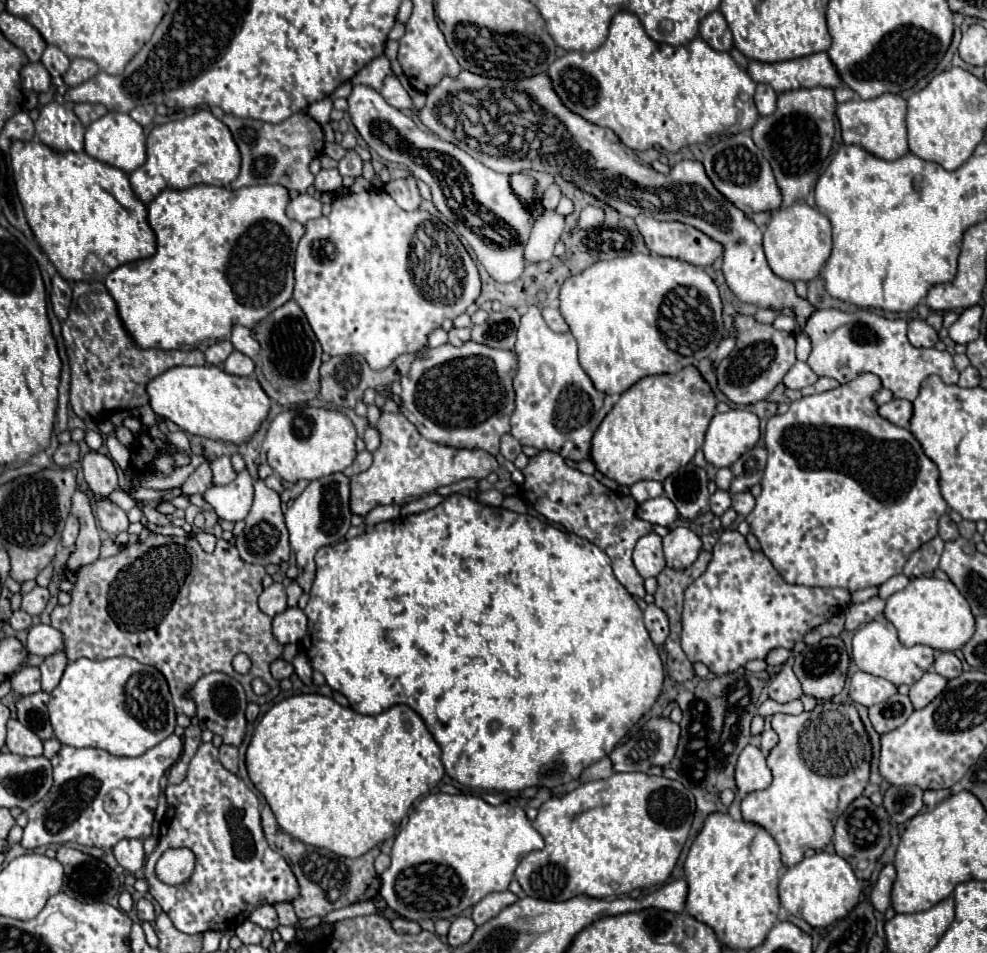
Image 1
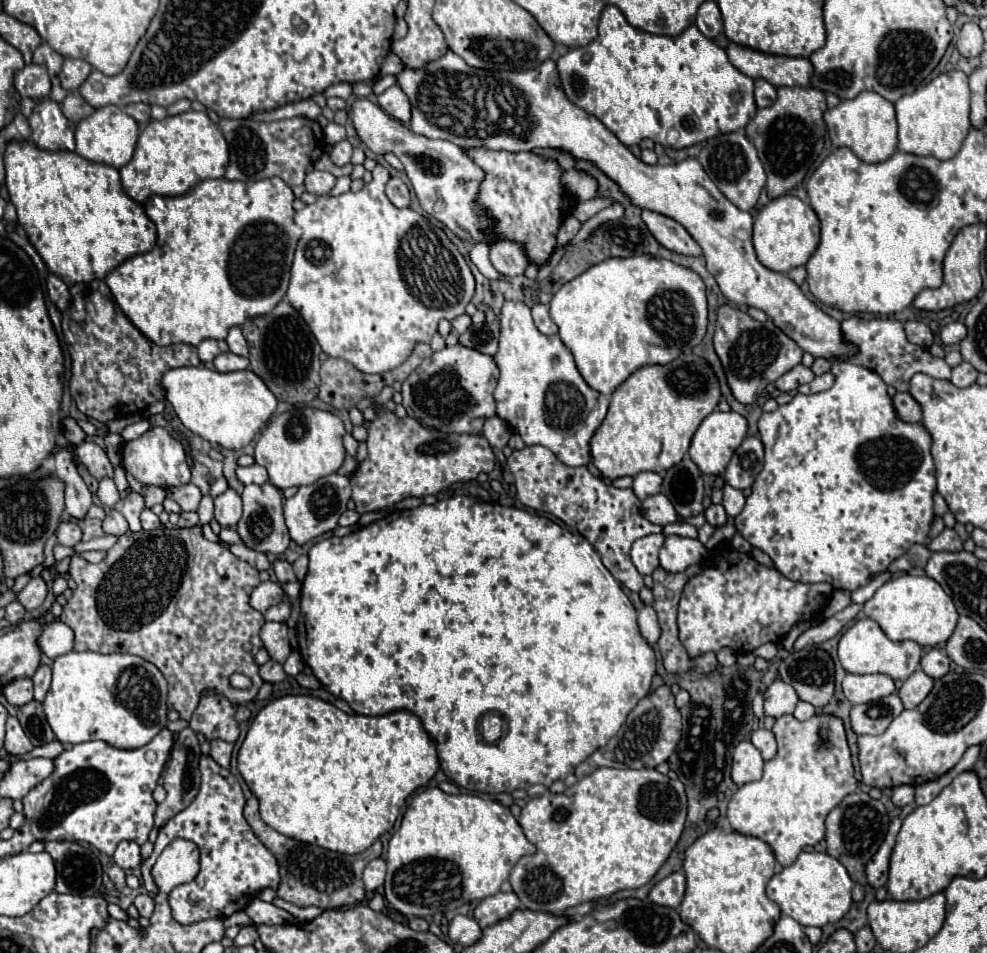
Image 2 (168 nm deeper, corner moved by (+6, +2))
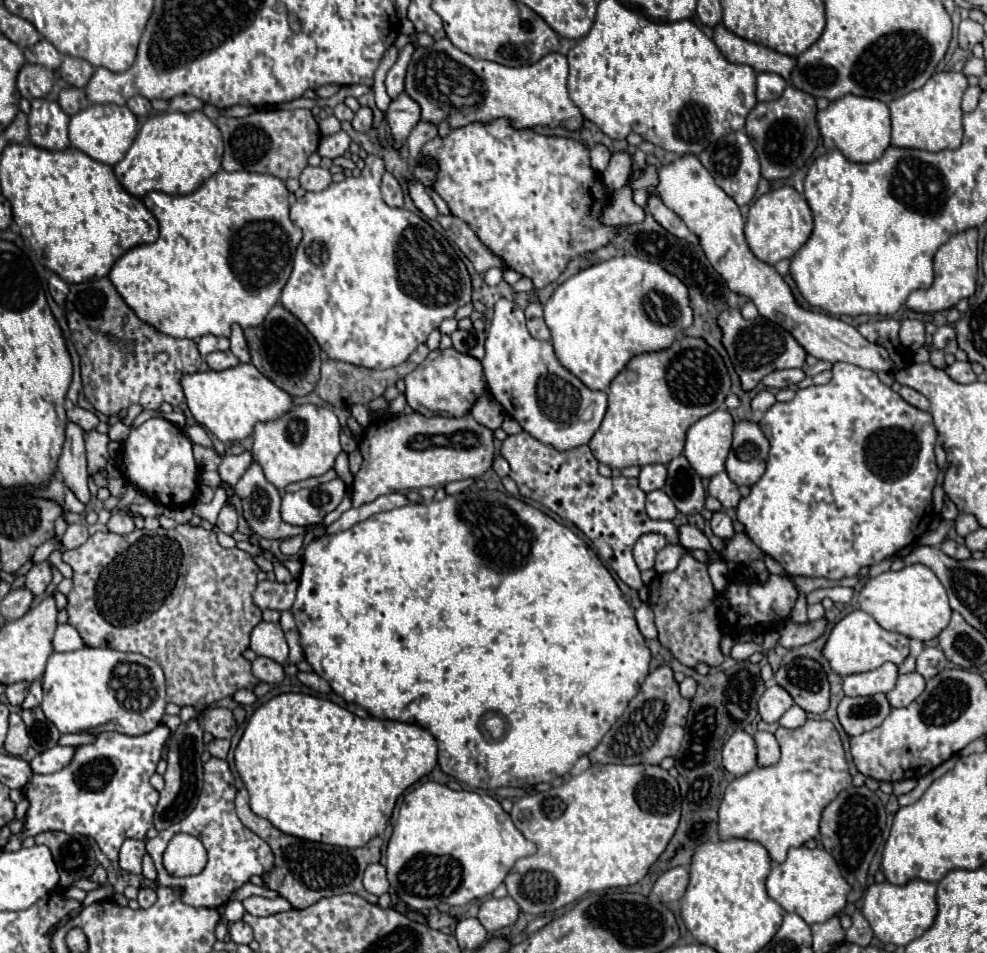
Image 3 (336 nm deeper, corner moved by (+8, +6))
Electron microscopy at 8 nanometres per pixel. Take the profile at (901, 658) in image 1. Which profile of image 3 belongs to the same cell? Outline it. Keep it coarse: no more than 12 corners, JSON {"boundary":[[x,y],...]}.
{"boundary":[[854,610],[824,656],[836,674],[868,672],[910,654],[906,636]]}

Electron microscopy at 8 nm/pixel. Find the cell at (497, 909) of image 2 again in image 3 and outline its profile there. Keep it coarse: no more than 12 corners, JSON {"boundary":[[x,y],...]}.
{"boundary":[[510,896],[488,898],[478,920],[492,934],[514,924],[520,908]]}

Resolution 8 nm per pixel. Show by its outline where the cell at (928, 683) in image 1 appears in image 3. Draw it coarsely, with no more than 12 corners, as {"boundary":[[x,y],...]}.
{"boundary":[[918,672],[900,676],[886,696],[892,708],[914,702],[926,688]]}

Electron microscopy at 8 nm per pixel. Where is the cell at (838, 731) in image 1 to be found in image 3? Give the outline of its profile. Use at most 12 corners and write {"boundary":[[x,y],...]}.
{"boundary":[[830,720],[776,730],[774,766],[734,778],[722,840],[774,862],[852,786]]}

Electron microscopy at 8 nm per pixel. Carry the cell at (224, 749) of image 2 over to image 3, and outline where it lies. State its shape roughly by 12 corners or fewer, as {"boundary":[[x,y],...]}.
{"boundary":[[212,740],[208,750],[214,758],[226,758],[230,740]]}

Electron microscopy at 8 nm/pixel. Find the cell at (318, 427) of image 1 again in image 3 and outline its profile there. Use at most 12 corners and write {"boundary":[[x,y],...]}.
{"boundary":[[330,408],[256,424],[252,456],[282,490],[342,452]]}

